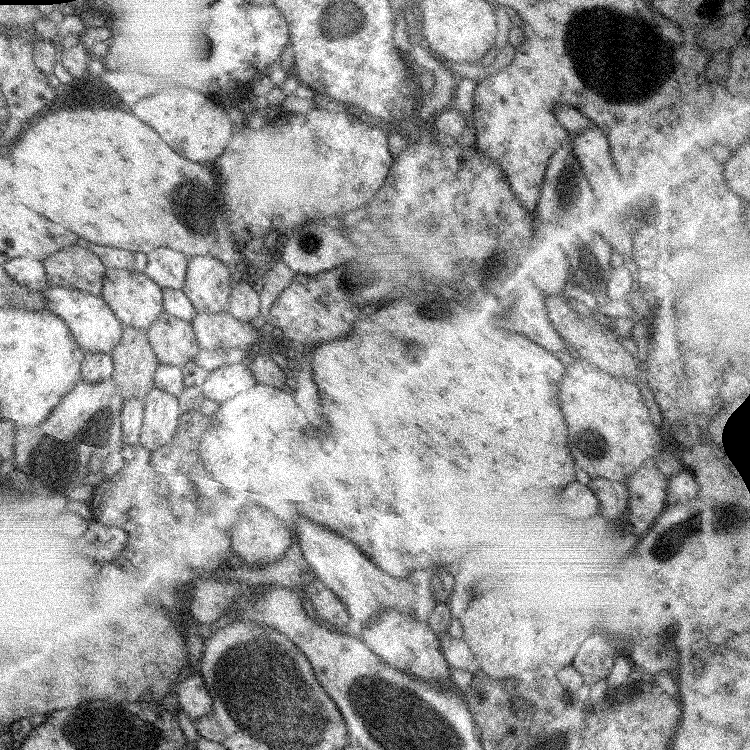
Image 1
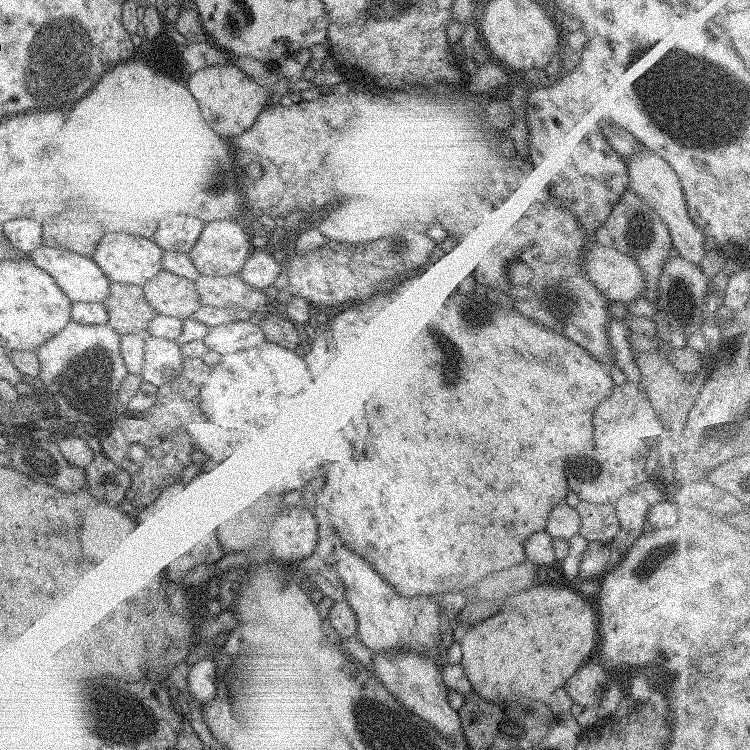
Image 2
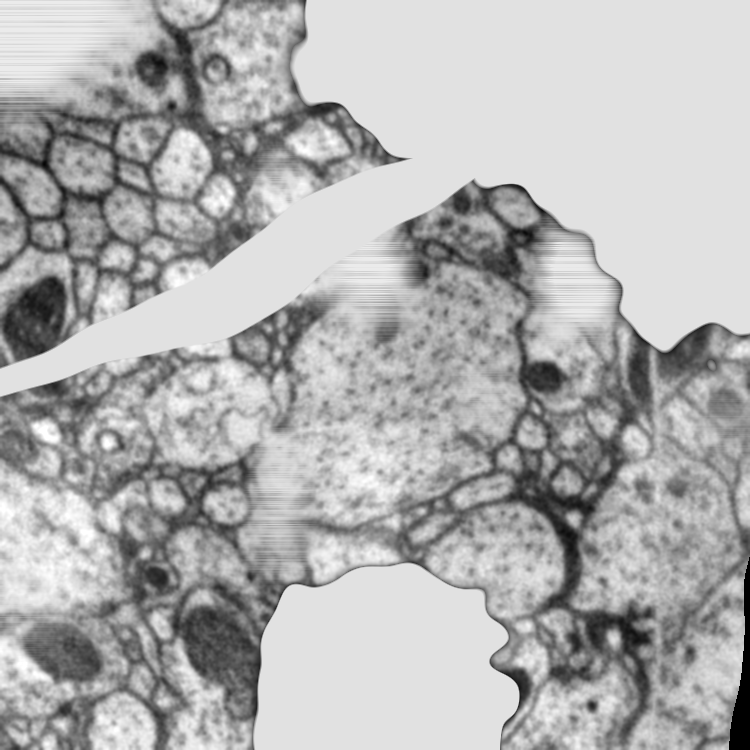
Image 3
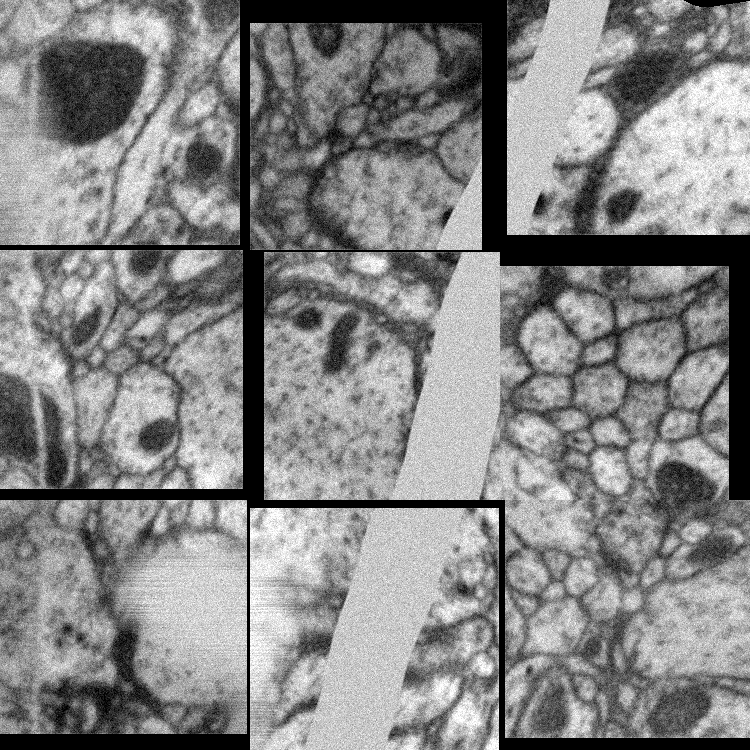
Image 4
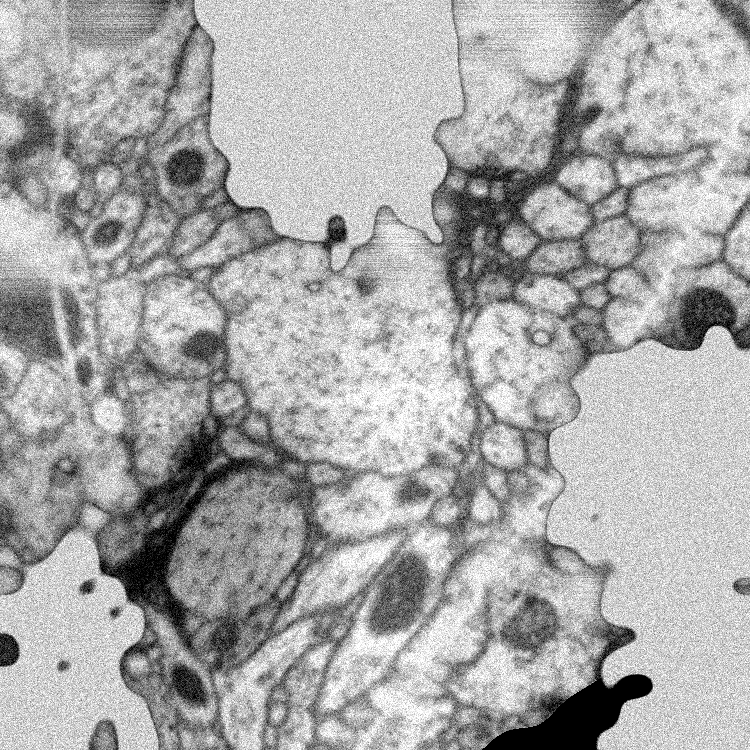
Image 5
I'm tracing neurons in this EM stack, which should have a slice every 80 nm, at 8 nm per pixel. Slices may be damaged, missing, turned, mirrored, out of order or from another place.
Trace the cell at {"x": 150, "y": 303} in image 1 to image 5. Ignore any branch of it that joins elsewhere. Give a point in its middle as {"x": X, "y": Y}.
{"x": 664, "y": 204}

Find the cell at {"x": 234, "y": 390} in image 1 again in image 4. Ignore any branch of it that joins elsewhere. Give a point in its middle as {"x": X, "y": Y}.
{"x": 533, "y": 432}

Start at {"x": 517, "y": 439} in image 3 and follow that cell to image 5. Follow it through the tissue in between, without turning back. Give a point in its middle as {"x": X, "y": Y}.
{"x": 229, "y": 398}

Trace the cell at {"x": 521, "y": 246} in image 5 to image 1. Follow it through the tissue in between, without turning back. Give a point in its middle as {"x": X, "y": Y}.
{"x": 243, "y": 301}

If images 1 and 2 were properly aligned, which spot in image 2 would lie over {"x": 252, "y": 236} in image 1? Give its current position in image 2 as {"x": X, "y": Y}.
{"x": 276, "y": 206}

